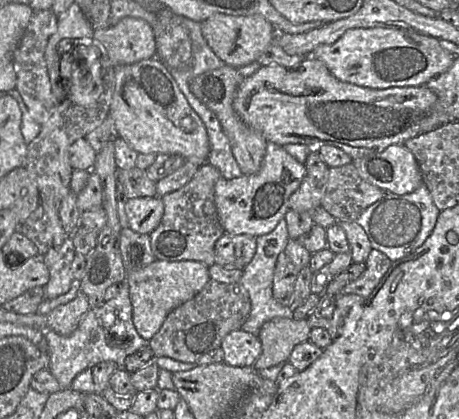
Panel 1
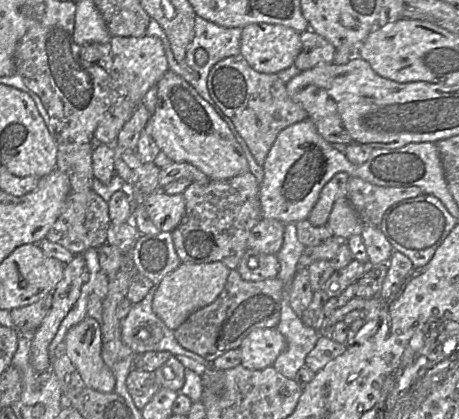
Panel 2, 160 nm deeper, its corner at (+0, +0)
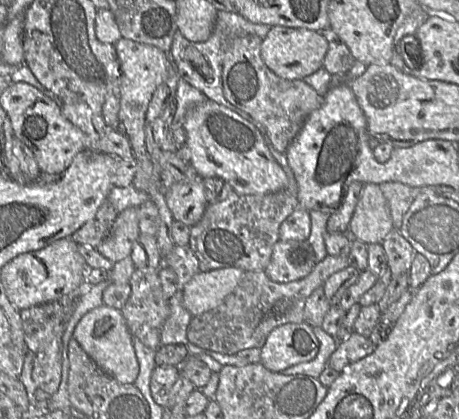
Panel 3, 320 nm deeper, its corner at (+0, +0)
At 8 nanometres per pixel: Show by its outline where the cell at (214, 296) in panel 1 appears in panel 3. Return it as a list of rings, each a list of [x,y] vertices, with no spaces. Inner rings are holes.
[[[328,255],[320,260],[306,277],[286,283],[271,280],[264,270],[246,271],[234,290],[219,305],[192,317],[187,327],[187,338],[190,343],[200,348],[227,355],[233,355],[248,348],[261,348],[273,329],[286,323],[303,321],[305,303],[311,293],[321,287],[332,274],[349,266],[348,257]]]

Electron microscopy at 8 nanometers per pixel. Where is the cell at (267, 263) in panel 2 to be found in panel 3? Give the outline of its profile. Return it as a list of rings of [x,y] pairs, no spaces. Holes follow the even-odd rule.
[[[278,240],[271,261],[264,269],[275,282],[286,283],[306,277],[318,263],[318,257],[305,240]]]

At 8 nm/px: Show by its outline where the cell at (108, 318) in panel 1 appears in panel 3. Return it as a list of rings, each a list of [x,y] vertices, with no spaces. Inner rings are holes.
[[[181,293],[174,294],[169,299],[169,304],[170,314],[162,329],[161,344],[184,344],[187,347],[189,356],[194,356],[200,352],[207,352],[206,349],[199,349],[190,343],[187,338],[187,327],[193,316],[183,306]]]

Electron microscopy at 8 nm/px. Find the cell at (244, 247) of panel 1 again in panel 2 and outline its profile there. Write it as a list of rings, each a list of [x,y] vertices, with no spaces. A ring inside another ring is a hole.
[[[262,219],[250,232],[248,250],[276,254],[283,245],[285,226],[275,219]]]

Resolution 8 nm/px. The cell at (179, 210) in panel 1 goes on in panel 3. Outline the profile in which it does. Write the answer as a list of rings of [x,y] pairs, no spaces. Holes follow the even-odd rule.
[[[290,192],[232,193],[223,201],[207,205],[202,218],[190,229],[187,246],[198,259],[200,272],[226,267],[238,267],[245,272],[264,270],[279,240],[282,222],[298,207],[297,197]]]

